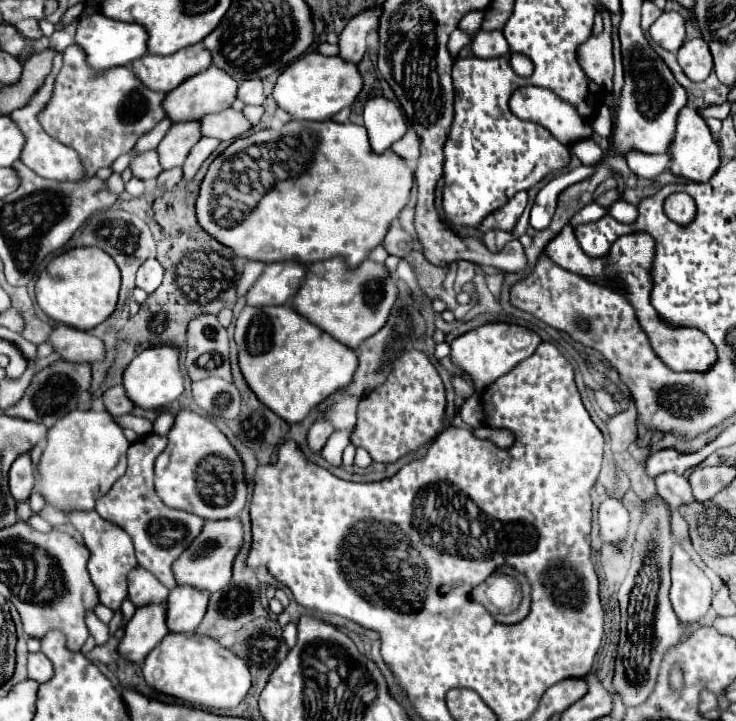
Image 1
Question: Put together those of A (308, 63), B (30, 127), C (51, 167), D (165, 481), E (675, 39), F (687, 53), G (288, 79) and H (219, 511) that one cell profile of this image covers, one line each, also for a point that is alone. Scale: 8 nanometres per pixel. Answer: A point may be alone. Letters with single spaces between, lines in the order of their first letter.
A G
B C
D H
E
F

